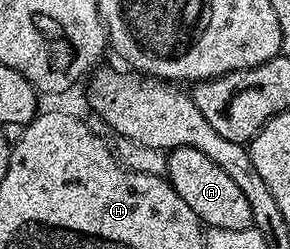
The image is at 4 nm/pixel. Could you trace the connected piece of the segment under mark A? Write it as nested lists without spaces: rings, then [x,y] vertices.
[[[175,147],[167,152],[168,169],[166,178],[172,184],[172,188],[194,209],[194,213],[200,218],[200,222],[208,227],[218,229],[246,229],[252,226],[252,213],[250,201],[246,199],[242,189],[234,185],[230,173],[222,169],[206,153],[202,153],[193,147]]]

